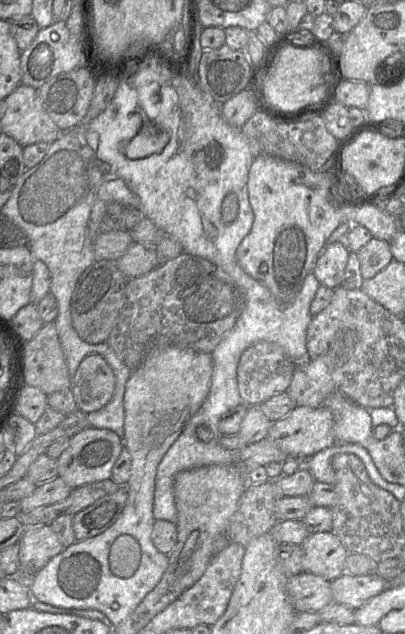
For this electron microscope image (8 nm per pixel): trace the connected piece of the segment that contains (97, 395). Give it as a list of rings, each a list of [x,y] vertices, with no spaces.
[[[89,354],[72,377],[71,390],[78,410],[85,414],[104,407],[113,397],[116,379],[100,354]]]

